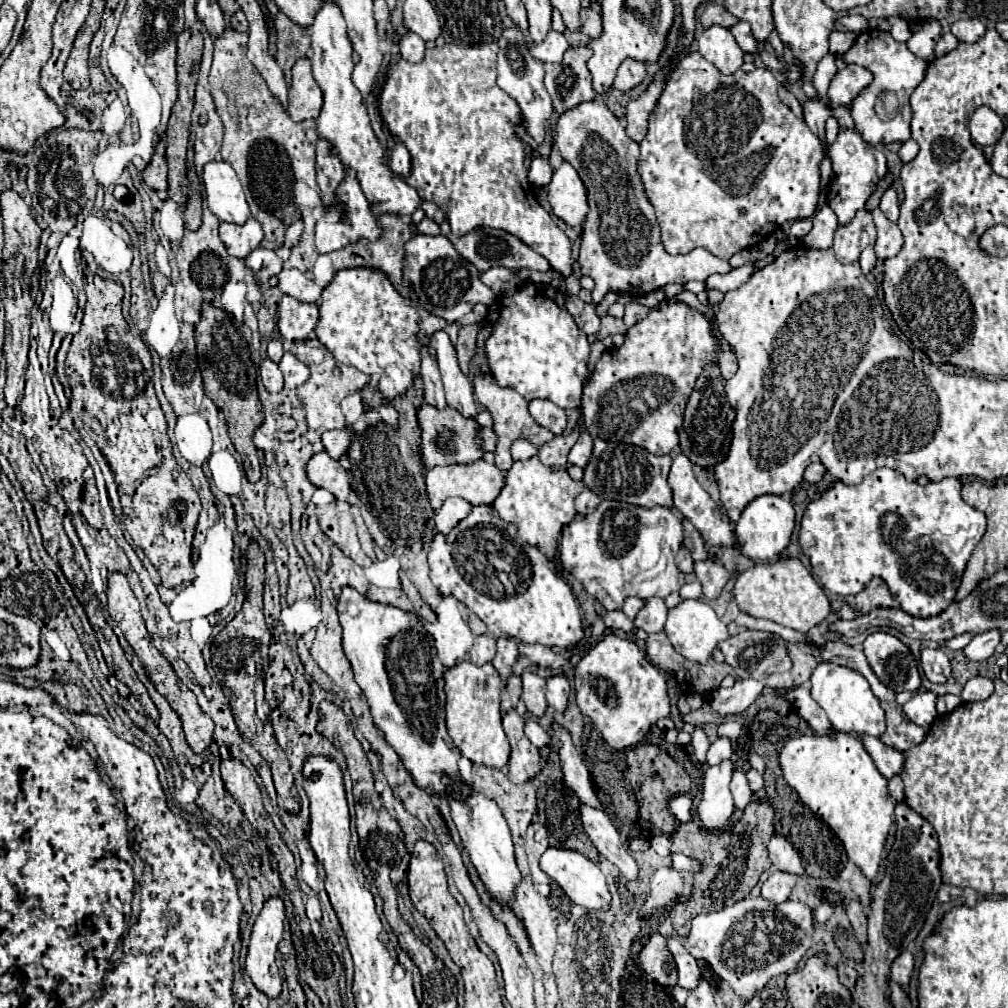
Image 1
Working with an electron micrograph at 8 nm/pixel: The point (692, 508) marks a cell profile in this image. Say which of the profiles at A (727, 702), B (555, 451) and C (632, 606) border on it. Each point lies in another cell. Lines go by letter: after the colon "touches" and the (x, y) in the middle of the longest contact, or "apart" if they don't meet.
A: apart
B: apart
C: apart

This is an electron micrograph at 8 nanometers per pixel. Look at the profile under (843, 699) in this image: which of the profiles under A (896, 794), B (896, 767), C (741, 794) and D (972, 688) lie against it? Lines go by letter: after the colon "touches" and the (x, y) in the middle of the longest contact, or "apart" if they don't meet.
A: apart
B: touches (870, 736)
C: apart
D: apart

